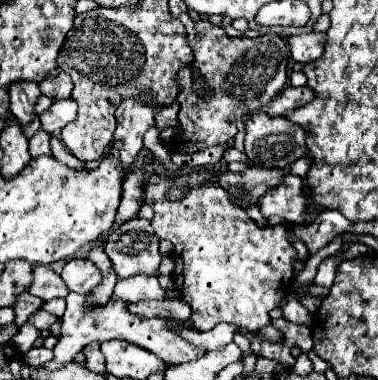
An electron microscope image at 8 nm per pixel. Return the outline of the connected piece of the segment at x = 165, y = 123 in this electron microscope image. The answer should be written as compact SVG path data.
M175 101L173 105L169 105L169 107L163 107L163 109L159 111L159 115L155 117L157 129L163 131L163 129L167 129L167 127L173 127L173 125L175 125L175 119L177 119L177 113L179 113L179 103L177 103L177 101Z

